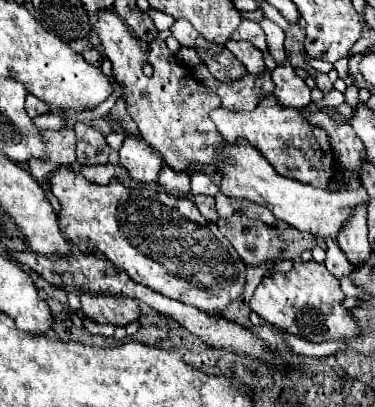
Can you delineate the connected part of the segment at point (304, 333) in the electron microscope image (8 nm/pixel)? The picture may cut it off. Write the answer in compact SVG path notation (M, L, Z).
M300 256L294 260L294 268L286 274L274 272L270 278L264 278L260 286L254 292L254 298L250 300L250 308L270 326L306 338L310 342L328 342L328 340L340 340L340 338L352 338L358 336L358 322L350 318L350 310L342 306L344 302L344 292L340 290L340 282L326 270L324 264L318 264L314 260L304 262Z

